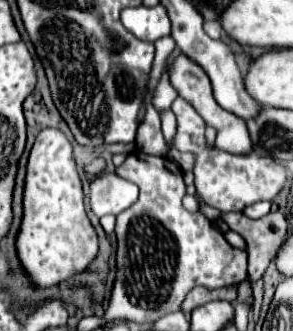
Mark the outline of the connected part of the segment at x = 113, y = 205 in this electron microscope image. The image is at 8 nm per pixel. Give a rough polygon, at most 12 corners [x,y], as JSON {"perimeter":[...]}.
{"perimeter":[[104,171],[90,183],[96,217],[118,215],[138,199],[138,187]]}

